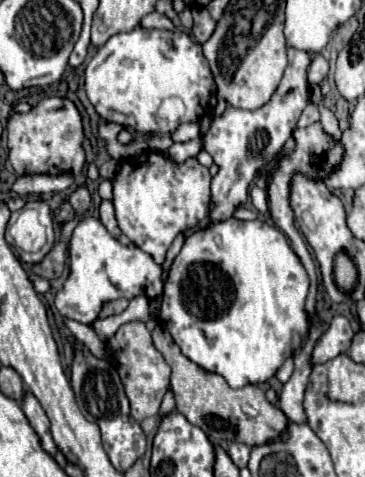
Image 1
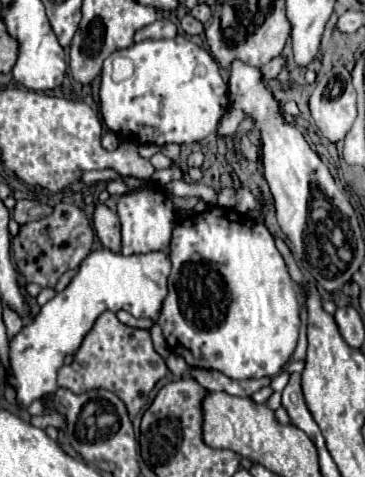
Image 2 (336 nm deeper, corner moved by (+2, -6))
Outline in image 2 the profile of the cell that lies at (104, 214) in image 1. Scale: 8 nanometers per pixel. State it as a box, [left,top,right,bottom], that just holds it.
[94,204,120,252]

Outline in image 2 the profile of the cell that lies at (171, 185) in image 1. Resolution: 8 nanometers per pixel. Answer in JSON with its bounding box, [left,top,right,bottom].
[118,186,174,254]

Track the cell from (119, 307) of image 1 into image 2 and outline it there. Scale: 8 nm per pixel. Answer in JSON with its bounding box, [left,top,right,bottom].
[58,312,166,418]

